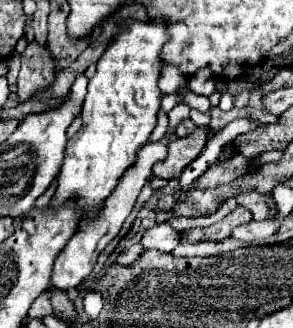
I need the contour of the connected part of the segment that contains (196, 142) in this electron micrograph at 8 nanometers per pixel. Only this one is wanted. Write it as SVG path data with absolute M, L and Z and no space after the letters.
M199 127L199 131L195 131L193 135L189 137L183 137L183 139L175 139L171 145L169 145L169 155L165 161L157 163L153 167L153 175L155 177L161 177L161 179L167 179L171 181L173 177L177 177L193 159L199 157L199 153L203 151L205 147L205 127Z

